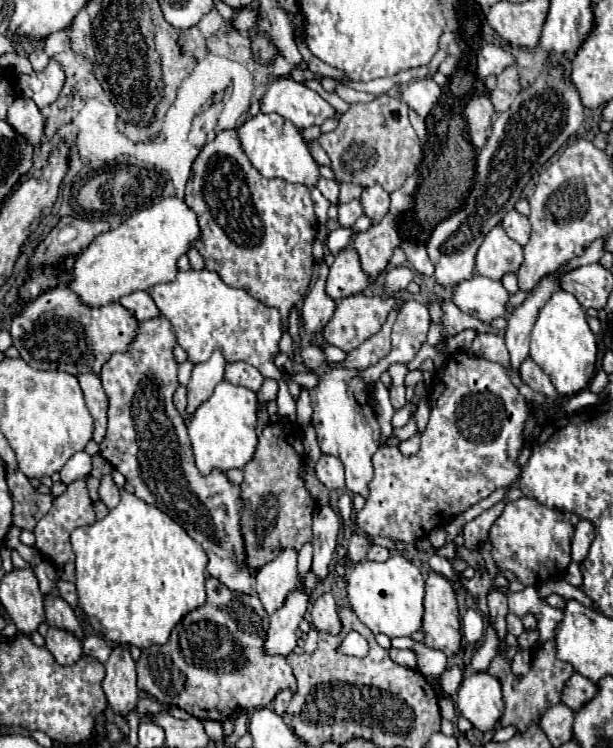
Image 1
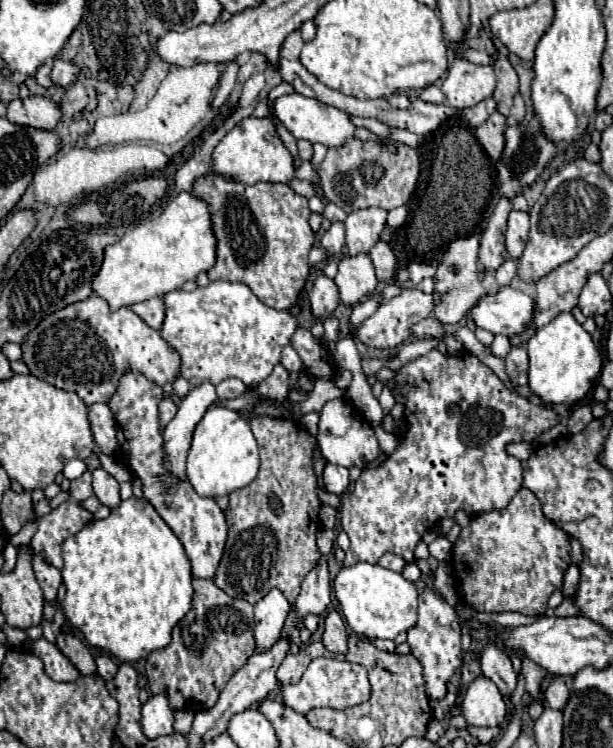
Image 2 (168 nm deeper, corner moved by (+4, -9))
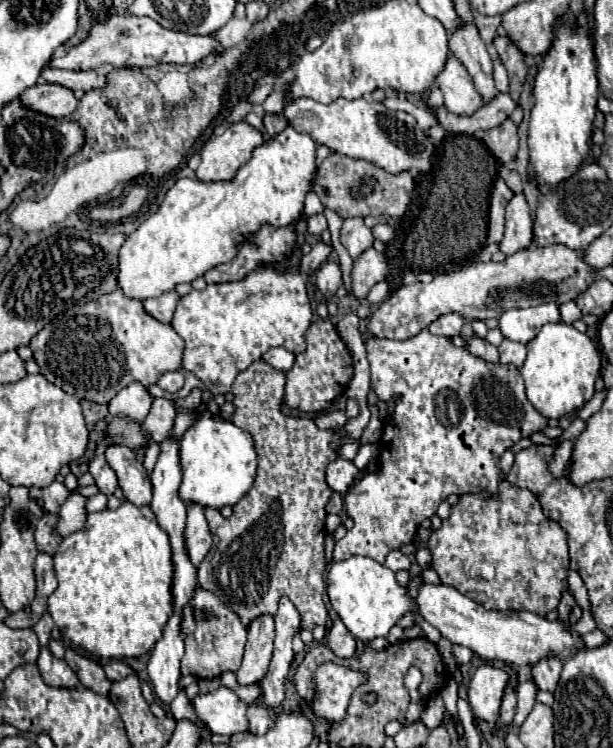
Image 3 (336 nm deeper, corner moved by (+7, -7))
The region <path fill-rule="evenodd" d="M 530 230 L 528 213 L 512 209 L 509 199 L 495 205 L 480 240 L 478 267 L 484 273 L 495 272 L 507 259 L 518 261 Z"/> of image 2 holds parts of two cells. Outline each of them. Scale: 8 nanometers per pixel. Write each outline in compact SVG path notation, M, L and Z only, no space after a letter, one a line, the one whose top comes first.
M509 199L499 200L483 229L478 252L478 267L484 273L494 273L501 264L510 259L505 247L505 232L511 209Z
M511 209L505 232L505 247L507 247L510 259L518 261L524 252L526 242L528 242L529 230L530 218L528 213Z

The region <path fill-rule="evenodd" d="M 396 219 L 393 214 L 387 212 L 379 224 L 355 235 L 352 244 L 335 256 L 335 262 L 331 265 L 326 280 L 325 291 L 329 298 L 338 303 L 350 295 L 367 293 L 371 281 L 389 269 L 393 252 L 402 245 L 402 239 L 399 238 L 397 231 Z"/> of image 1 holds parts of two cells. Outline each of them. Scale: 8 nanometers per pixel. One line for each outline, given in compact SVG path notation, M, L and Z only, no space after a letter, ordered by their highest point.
M387 212L379 224L371 226L352 239L351 245L357 251L363 271L369 275L371 281L389 269L393 252L402 245L396 219L393 214Z
M347 246L335 256L326 280L325 291L336 303L350 295L367 293L371 284L369 275L363 271L360 257L354 246Z

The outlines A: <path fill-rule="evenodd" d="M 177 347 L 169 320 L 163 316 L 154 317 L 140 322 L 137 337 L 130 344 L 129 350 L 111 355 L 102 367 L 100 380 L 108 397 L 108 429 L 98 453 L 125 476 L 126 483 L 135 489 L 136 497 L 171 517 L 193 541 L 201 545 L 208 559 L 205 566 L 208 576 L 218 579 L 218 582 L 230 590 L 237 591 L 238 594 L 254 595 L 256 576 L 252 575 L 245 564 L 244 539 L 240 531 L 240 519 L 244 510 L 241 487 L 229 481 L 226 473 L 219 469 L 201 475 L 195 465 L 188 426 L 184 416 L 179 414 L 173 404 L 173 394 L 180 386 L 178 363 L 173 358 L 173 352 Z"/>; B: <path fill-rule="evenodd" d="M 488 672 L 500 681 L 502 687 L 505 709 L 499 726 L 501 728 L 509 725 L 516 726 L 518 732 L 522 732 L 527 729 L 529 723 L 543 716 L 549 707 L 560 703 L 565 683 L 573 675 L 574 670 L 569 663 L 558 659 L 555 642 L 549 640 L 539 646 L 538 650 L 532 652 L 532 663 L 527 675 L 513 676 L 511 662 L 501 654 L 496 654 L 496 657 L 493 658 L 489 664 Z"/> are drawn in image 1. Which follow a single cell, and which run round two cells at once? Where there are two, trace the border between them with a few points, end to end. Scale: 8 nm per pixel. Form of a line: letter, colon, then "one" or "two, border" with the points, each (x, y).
A: one
B: one

